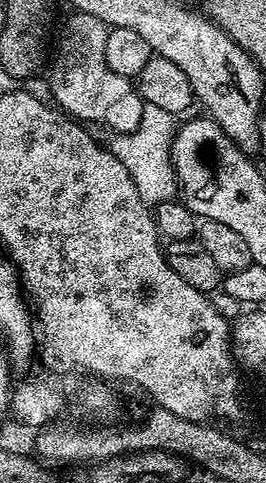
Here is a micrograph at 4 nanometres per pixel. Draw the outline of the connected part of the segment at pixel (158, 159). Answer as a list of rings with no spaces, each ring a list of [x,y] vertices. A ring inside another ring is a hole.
[[[146,104],[138,129],[112,138],[114,141],[109,147],[111,152],[124,164],[130,178],[133,179],[134,186],[137,187],[139,197],[149,207],[158,207],[178,194],[175,170],[171,165],[171,143],[176,128],[174,114],[162,110],[161,107]]]

